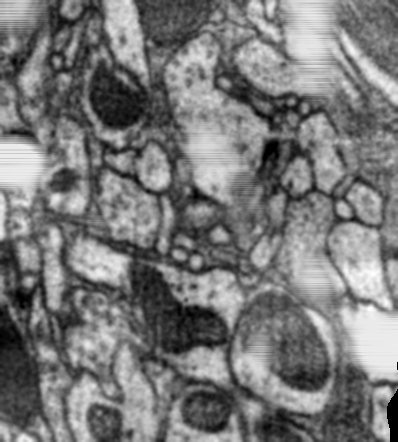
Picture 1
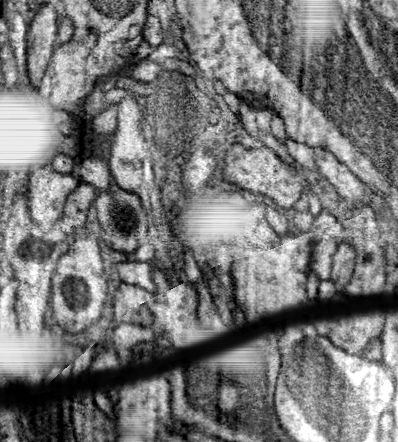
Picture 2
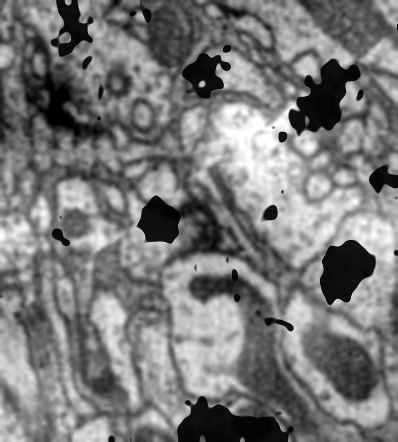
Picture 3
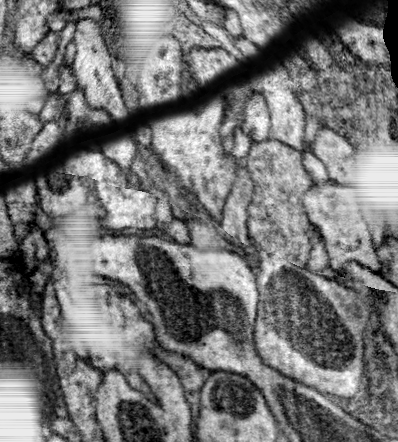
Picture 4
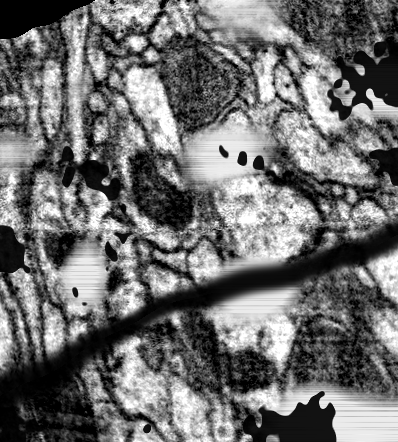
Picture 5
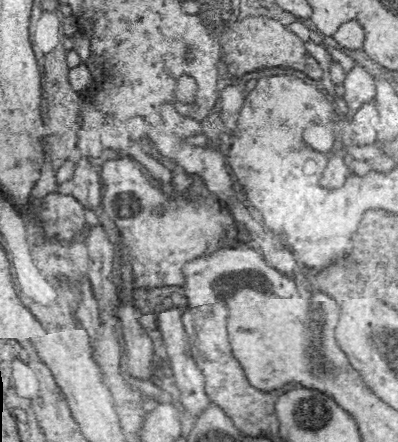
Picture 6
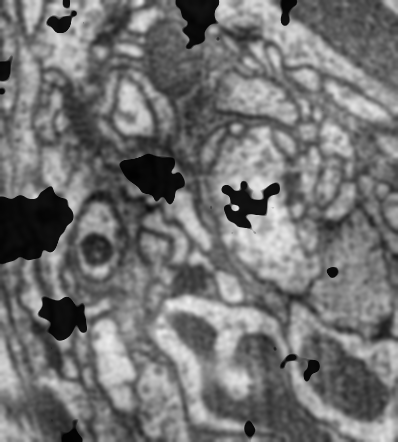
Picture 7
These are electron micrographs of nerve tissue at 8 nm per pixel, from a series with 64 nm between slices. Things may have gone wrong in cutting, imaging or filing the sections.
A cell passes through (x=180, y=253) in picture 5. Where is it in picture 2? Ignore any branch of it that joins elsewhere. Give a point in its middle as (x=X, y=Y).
(x=139, y=274)

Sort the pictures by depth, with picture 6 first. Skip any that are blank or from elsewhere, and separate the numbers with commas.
6, 3, 7, 2, 4, 1, 5

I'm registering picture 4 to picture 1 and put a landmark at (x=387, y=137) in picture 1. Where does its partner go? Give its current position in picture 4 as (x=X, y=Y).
(x=337, y=70)

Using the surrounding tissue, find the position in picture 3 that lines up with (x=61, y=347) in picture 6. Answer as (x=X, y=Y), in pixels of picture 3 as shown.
(x=5, y=351)

